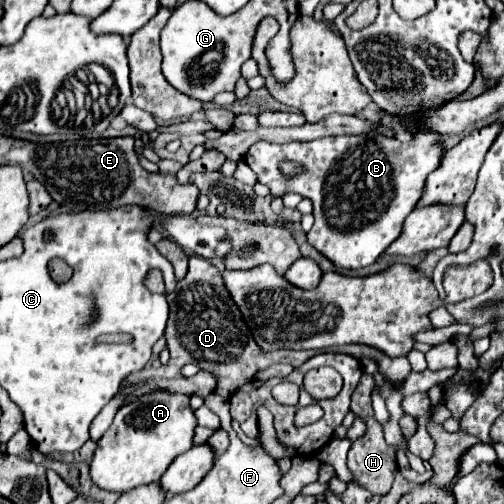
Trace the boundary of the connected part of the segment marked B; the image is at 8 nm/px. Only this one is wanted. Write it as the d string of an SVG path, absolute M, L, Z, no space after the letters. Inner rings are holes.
M418 128L412 134L410 142L398 142L396 138L388 138L380 132L364 132L358 136L330 136L312 142L288 142L288 144L270 144L256 142L244 154L246 164L258 174L258 180L270 186L272 196L282 196L284 192L296 192L314 204L314 226L306 234L308 244L312 244L318 252L330 258L338 268L362 268L372 264L402 232L402 224L406 216L416 208L424 192L424 180L430 172L440 166L442 146L440 134L432 128ZM296 160L304 164L306 172L292 180L284 180L278 170L278 162Z

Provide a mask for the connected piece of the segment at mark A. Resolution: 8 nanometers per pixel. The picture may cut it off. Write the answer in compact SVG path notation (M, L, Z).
M152 390L150 394L134 398L118 410L112 426L98 440L98 448L90 462L92 482L112 492L128 492L136 486L158 482L170 462L192 448L196 426L198 420L186 394Z

